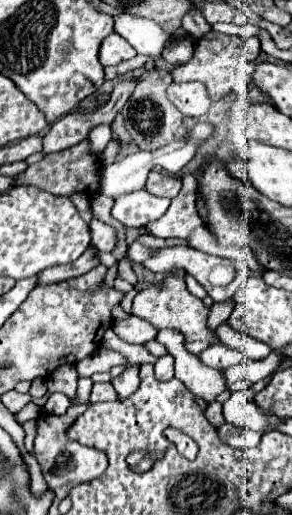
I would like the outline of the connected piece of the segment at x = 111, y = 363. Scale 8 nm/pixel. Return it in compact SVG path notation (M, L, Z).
M102 346L92 356L78 362L76 370L80 376L92 376L96 372L110 372L110 368L114 368L118 364L128 364L126 356L122 356L120 352L114 352L114 350L106 350Z

